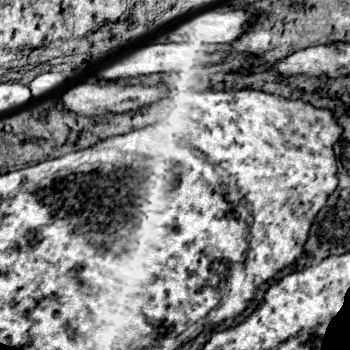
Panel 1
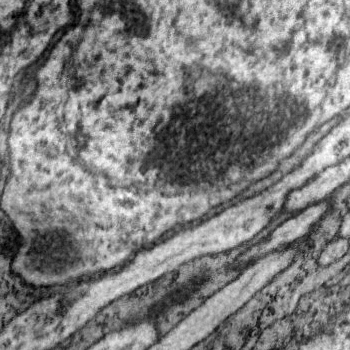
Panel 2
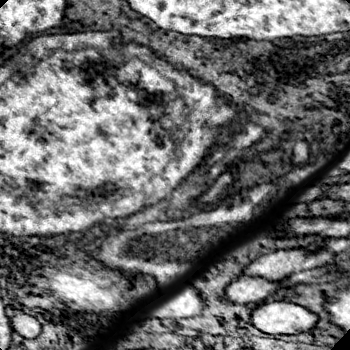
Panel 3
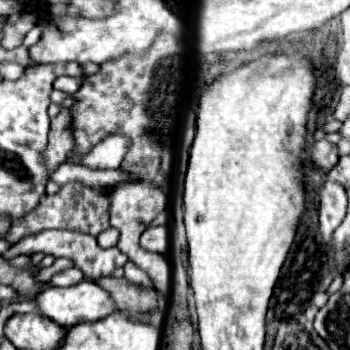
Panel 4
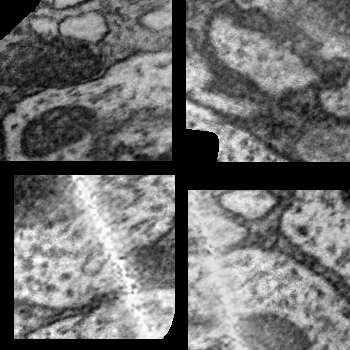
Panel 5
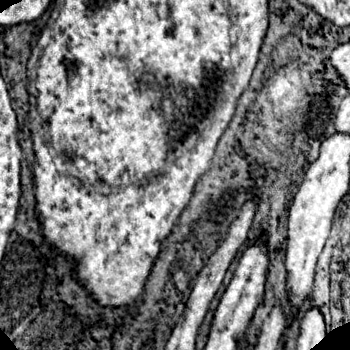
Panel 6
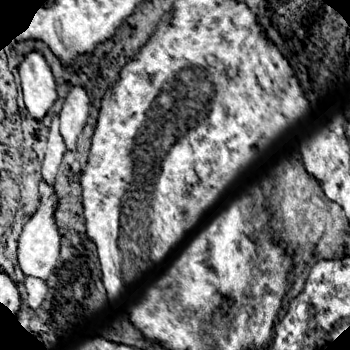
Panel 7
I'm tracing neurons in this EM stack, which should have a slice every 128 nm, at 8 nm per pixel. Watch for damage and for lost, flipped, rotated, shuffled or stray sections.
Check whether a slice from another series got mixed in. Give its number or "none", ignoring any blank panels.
4

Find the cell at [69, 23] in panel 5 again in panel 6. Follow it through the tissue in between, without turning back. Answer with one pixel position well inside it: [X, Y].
[327, 184]

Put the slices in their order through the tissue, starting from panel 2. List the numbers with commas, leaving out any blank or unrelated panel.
2, 1, 6, 3, 7, 5

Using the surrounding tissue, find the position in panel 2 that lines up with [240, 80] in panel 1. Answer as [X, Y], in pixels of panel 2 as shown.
[134, 264]

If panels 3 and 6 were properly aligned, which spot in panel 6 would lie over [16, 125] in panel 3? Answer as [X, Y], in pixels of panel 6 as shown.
[144, 2]

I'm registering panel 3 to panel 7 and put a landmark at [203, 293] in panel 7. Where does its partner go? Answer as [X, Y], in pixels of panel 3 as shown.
[56, 150]

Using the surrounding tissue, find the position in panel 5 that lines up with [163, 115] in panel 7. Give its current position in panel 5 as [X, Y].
[252, 318]

